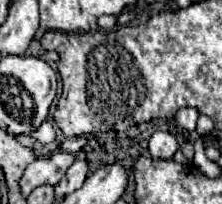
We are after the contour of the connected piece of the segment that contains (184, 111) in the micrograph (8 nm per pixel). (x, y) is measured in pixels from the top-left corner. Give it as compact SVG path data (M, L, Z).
M181 108L181 110L175 114L175 122L181 124L183 128L187 128L189 132L195 130L197 118L199 118L199 112L197 112L195 108Z

